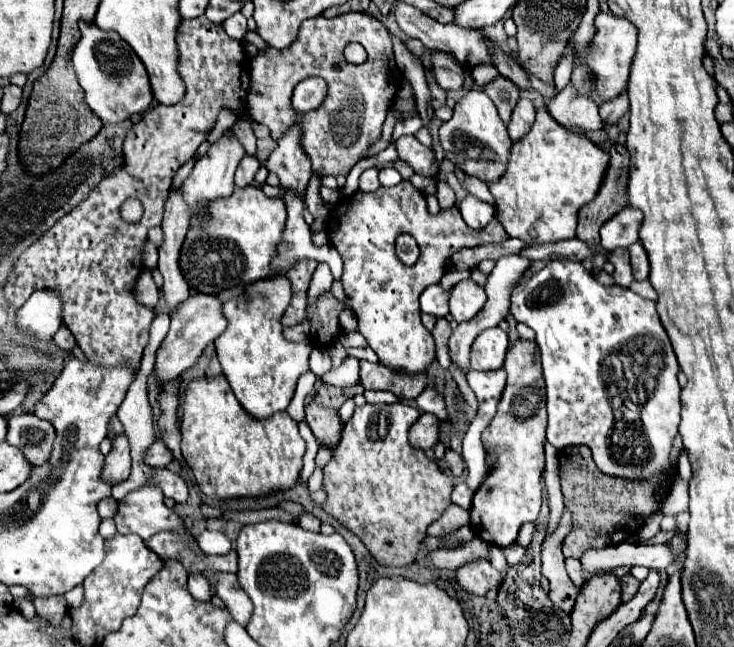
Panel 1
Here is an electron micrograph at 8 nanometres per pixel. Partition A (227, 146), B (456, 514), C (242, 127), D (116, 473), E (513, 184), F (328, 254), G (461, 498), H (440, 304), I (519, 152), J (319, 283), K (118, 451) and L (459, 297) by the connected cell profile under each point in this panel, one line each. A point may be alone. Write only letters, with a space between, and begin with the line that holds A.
A
B
C
D K
E I
F
G
H
J
L

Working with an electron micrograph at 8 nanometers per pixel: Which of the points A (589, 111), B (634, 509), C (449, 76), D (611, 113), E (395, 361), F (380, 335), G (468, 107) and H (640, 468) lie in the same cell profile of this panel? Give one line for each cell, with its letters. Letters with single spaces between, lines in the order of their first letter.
A
B
C
D
E F
G
H

